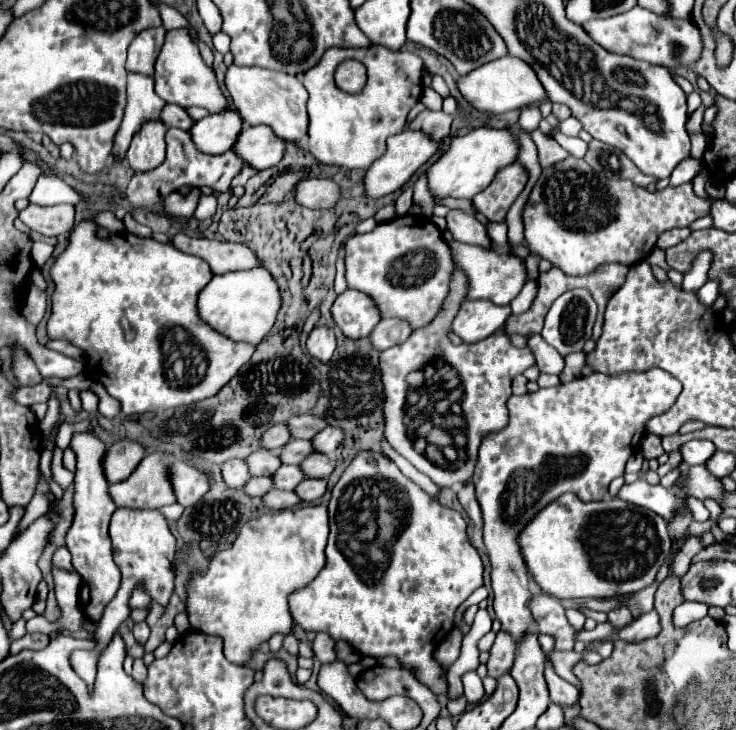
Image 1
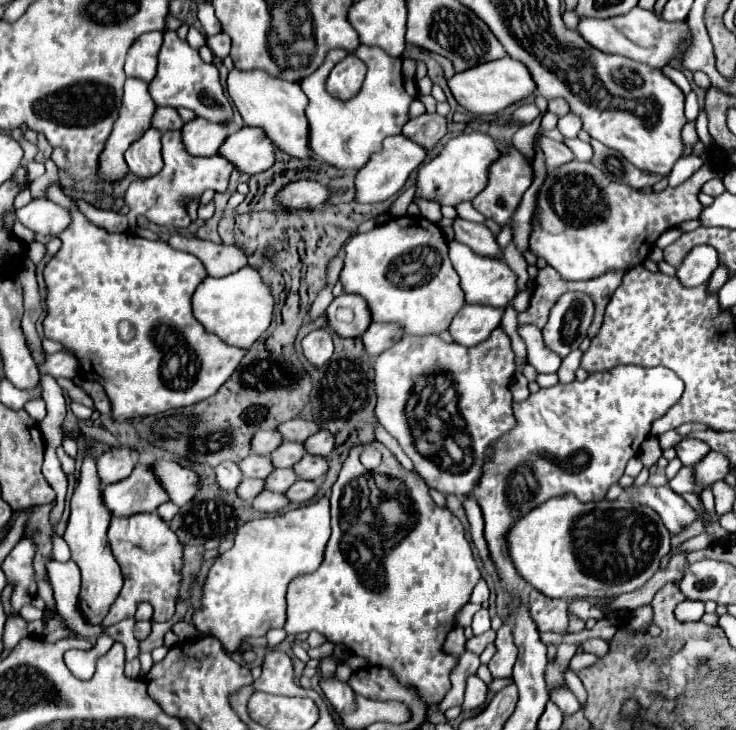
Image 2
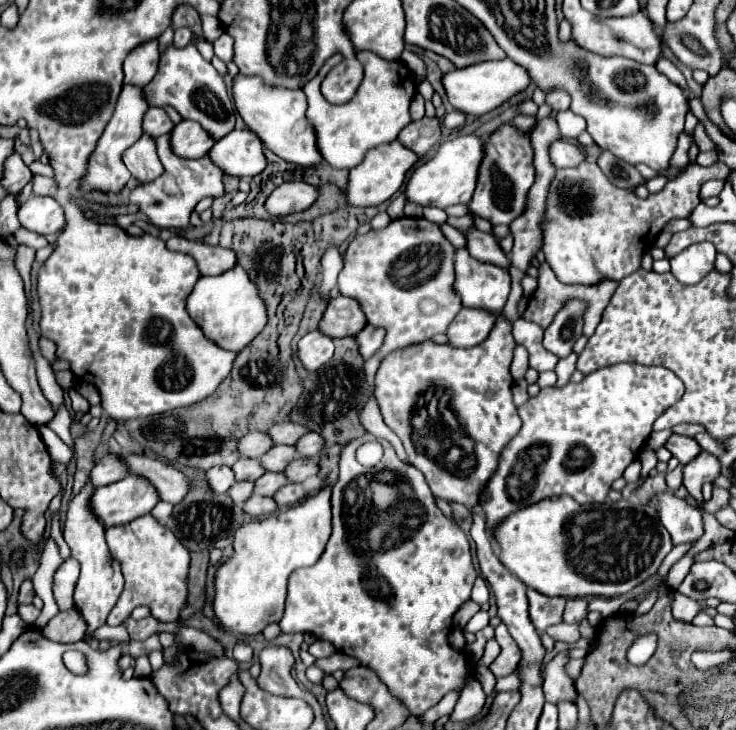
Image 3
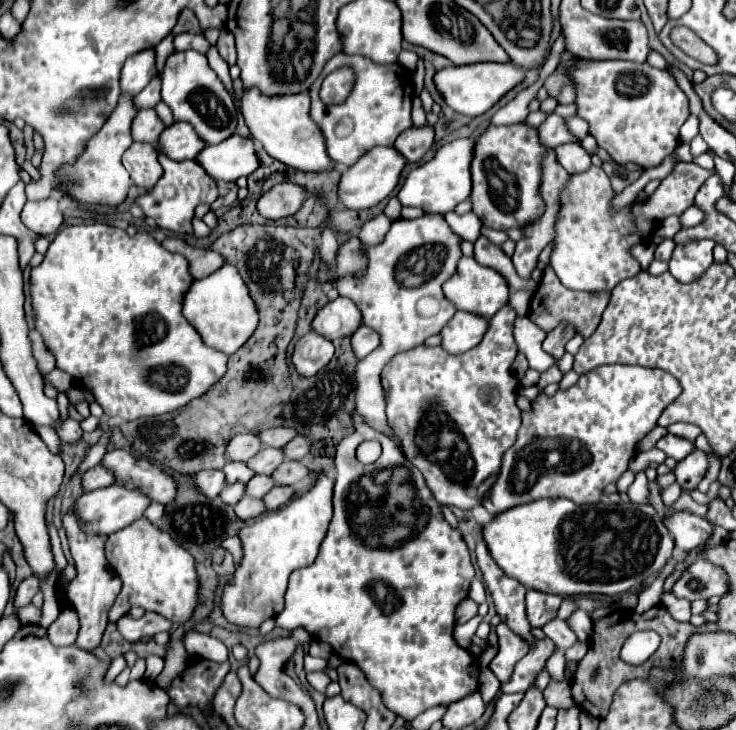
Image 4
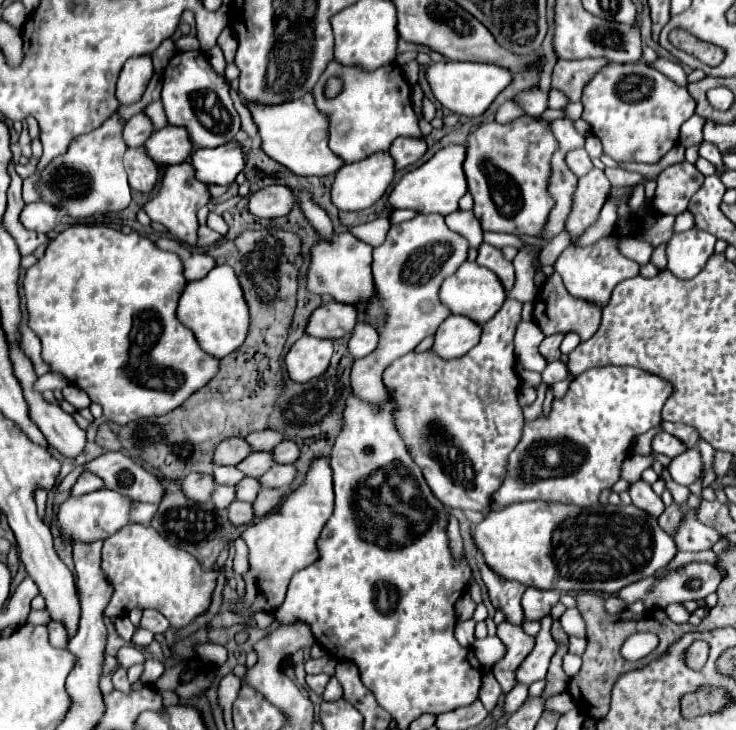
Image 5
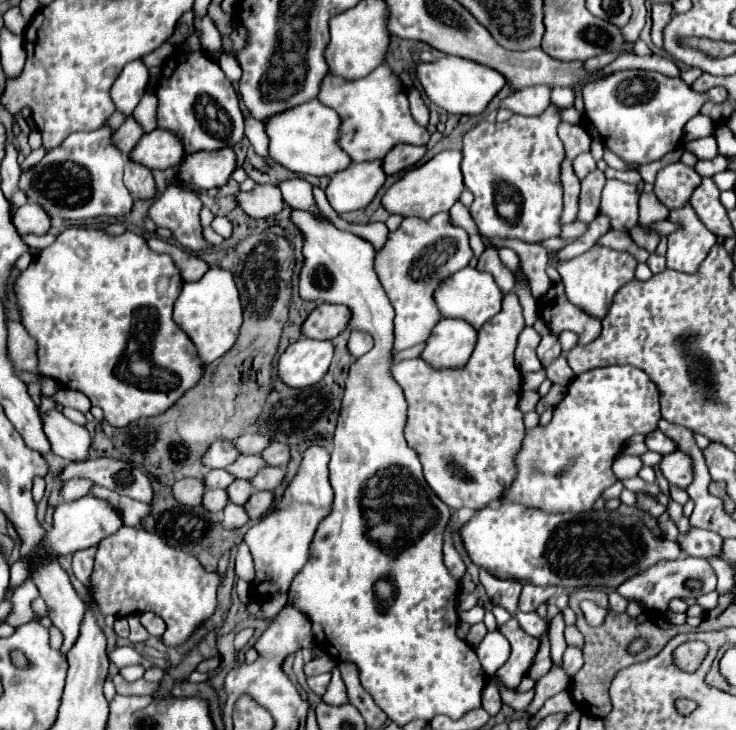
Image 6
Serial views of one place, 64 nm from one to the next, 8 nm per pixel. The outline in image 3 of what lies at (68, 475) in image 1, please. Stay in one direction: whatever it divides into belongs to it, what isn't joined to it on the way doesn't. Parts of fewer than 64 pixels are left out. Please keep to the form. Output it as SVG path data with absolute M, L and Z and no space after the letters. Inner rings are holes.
M40 426L38 430L40 430L40 436L42 436L42 440L44 440L50 456L56 458L56 460L60 460L60 462L64 462L64 464L70 464L72 456L74 456L72 450L48 426Z

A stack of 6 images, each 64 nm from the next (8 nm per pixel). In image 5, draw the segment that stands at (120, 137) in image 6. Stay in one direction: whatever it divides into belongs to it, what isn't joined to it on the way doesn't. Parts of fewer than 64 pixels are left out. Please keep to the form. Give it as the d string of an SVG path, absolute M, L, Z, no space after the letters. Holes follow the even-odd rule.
M140 112L140 114L136 114L136 116L132 116L130 120L128 120L128 124L126 124L126 128L124 128L124 138L126 138L126 144L128 146L142 146L148 138L150 138L150 134L154 132L156 128L154 128L154 124L150 122L150 118L144 114L144 112Z

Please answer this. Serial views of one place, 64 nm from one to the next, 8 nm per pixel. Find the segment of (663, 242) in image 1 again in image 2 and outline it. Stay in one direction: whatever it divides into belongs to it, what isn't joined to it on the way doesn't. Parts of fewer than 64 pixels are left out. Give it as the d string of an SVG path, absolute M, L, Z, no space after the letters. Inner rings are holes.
M672 228L672 230L666 230L660 238L658 238L658 242L656 242L656 246L658 248L666 248L668 244L672 244L674 240L678 240L682 236L682 230L680 228Z

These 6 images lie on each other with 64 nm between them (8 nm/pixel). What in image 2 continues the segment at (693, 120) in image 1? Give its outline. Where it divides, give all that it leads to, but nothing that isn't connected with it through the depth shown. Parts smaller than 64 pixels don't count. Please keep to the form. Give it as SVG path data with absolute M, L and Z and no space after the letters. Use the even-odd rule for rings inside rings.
M695 121L687 122L682 129L681 136L682 136L682 140L685 144L685 148L684 148L682 157L691 155L692 148L693 148L694 144L698 141L695 123L696 123Z

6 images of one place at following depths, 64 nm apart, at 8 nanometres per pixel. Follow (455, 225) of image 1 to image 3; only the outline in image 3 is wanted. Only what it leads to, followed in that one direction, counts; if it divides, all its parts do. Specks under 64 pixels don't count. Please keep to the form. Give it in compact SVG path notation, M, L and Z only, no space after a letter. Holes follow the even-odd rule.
M476 228L466 232L466 248L472 256L476 256L476 260L484 260L502 268L508 268L510 260L508 256L502 252L502 248L498 246L496 238L488 232L480 232Z

